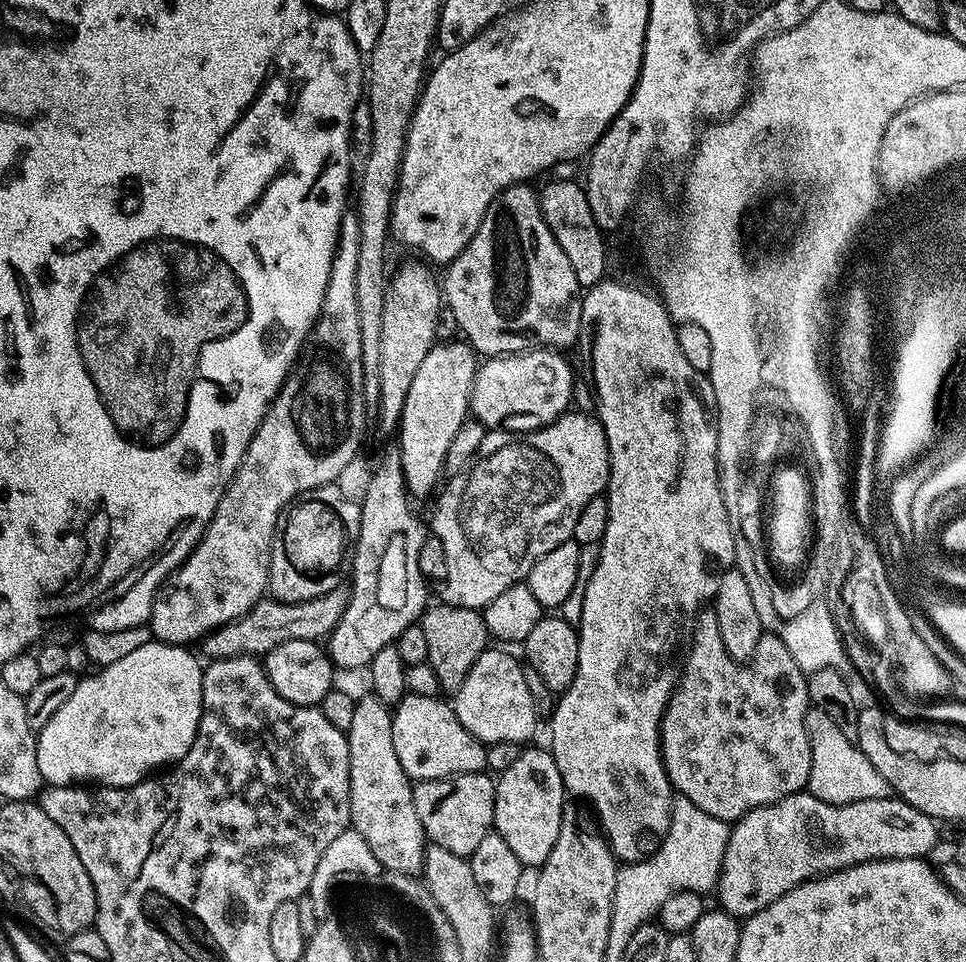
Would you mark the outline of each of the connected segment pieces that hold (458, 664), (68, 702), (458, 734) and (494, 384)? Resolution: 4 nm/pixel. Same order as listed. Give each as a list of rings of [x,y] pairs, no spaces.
[[[441,602],[424,608],[418,622],[422,626],[422,634],[426,636],[427,667],[432,667],[432,672],[442,687],[449,690],[458,688],[469,665],[485,647],[486,629],[481,613],[460,604]]]
[[[149,642],[139,646],[136,650],[131,650],[124,658],[120,658],[110,665],[101,667],[96,673],[97,676],[88,676],[85,680],[81,679],[73,693],[66,698],[61,708],[53,715],[46,726],[39,729],[36,742],[36,761],[38,770],[43,779],[52,786],[68,786],[73,782],[88,782],[84,780],[97,780],[95,783],[109,788],[130,788],[138,781],[145,779],[149,775],[151,768],[156,768],[159,764],[163,766],[171,765],[180,759],[181,756],[190,751],[192,743],[196,741],[196,731],[200,725],[200,710],[202,698],[202,664],[196,661],[188,653],[189,649],[175,644],[162,644],[159,642]]]
[[[405,694],[392,712],[394,754],[402,762],[402,770],[415,781],[437,780],[443,776],[459,776],[461,772],[484,772],[487,747],[458,722],[455,707],[432,696]]]
[[[525,350],[519,354],[505,354],[485,359],[476,369],[468,394],[471,415],[476,415],[484,426],[500,426],[507,416],[536,416],[545,408],[555,413],[569,407],[568,391],[572,376],[563,355],[552,350]]]

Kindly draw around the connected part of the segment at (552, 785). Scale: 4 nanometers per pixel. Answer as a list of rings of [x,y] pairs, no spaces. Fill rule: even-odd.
[[[525,747],[518,758],[514,758],[514,762],[510,762],[510,766],[499,773],[495,786],[496,801],[492,819],[495,832],[504,839],[506,846],[510,846],[510,850],[514,850],[521,865],[544,864],[546,858],[550,858],[554,842],[558,840],[558,830],[564,821],[566,807],[566,789],[551,751]]]

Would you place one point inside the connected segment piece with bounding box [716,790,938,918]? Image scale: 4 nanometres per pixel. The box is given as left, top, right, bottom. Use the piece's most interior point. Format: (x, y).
(768, 849)

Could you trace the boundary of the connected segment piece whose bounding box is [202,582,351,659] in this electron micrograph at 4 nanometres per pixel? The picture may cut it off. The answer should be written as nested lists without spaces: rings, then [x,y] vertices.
[[[338,582],[330,591],[313,600],[286,604],[264,598],[239,619],[210,632],[212,640],[203,639],[202,648],[211,659],[237,655],[264,656],[278,644],[290,640],[320,640],[327,637],[351,600],[351,587]]]

